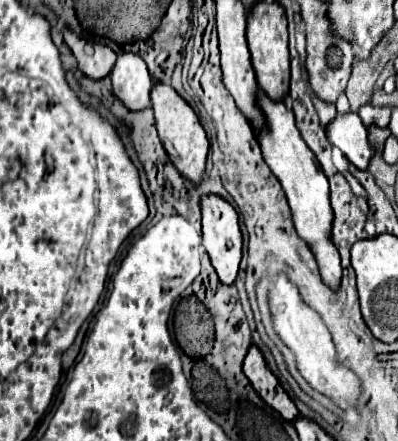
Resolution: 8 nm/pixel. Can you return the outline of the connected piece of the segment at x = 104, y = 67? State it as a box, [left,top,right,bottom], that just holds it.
[64,29,116,79]

